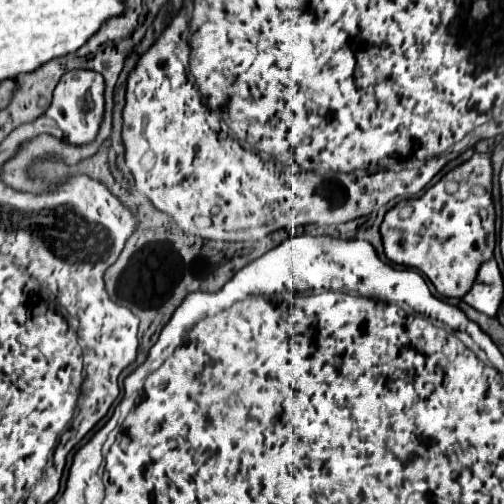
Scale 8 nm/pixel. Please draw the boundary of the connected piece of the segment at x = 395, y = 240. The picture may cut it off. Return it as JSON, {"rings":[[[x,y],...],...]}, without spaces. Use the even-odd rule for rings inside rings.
{"rings":[[[474,153],[422,197],[400,201],[392,207],[380,225],[386,257],[398,265],[422,271],[442,297],[462,299],[474,285],[482,261],[494,259],[496,209],[490,193],[492,175],[492,153]],[[448,181],[460,183],[456,193],[446,193]]]}

